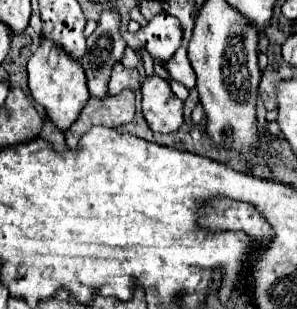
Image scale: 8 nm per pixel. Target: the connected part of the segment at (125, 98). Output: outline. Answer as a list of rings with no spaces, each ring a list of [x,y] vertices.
[[[122,90],[116,96],[108,98],[90,98],[80,112],[80,116],[74,120],[74,124],[64,132],[66,134],[66,146],[72,150],[76,148],[80,136],[94,124],[102,124],[108,128],[120,128],[134,118],[134,92]]]

